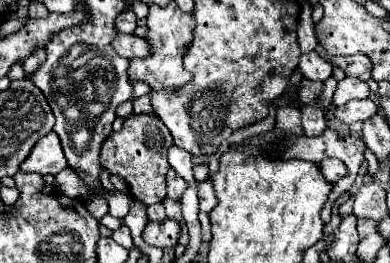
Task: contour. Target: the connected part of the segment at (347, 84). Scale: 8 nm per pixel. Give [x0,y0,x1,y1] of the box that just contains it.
[333,78,369,106]

